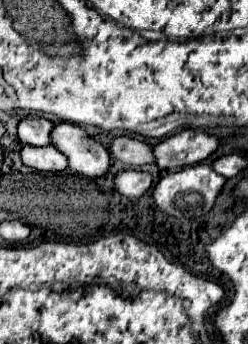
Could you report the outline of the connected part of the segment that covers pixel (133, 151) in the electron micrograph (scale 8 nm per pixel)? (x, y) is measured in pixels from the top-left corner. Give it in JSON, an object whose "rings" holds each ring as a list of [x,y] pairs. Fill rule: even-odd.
{"rings":[[[115,136],[109,144],[109,152],[111,152],[111,156],[115,156],[117,160],[121,160],[123,164],[129,164],[129,166],[143,166],[143,164],[151,164],[155,160],[151,146],[147,146],[141,140],[129,138],[129,136]]]}

